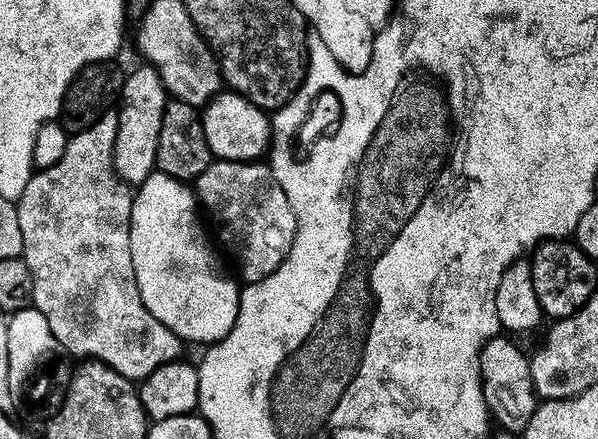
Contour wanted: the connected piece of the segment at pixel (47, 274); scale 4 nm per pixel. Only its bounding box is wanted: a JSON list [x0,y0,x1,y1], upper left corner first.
[17,110,185,381]

